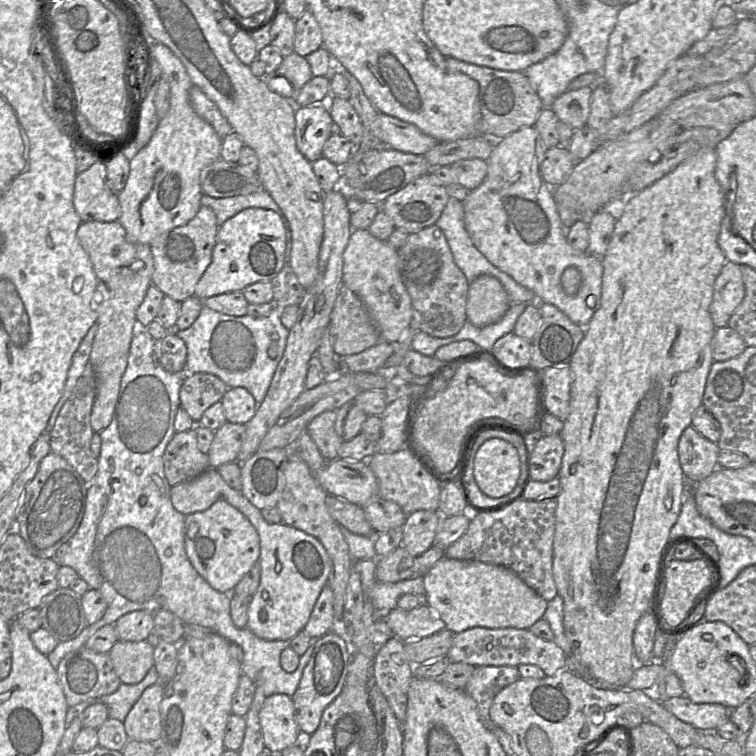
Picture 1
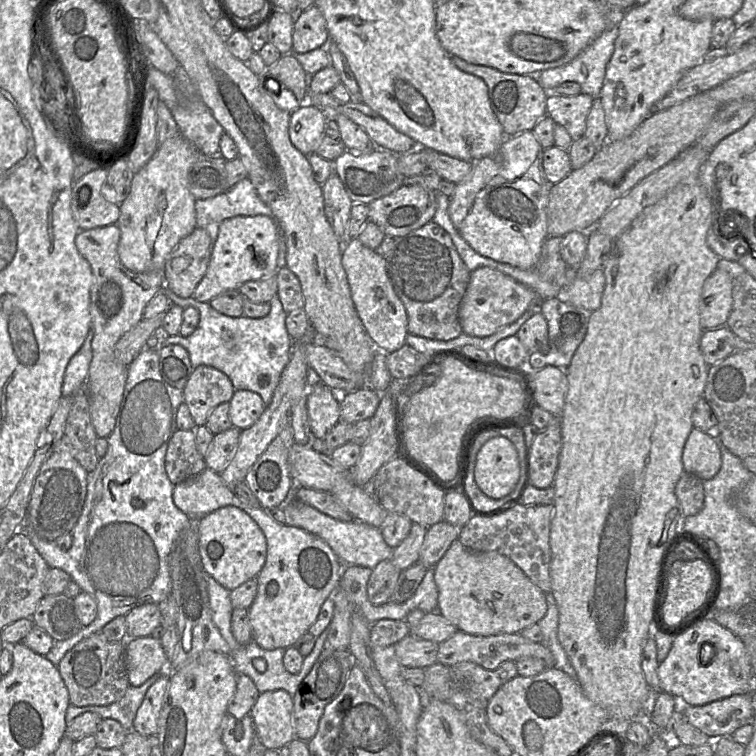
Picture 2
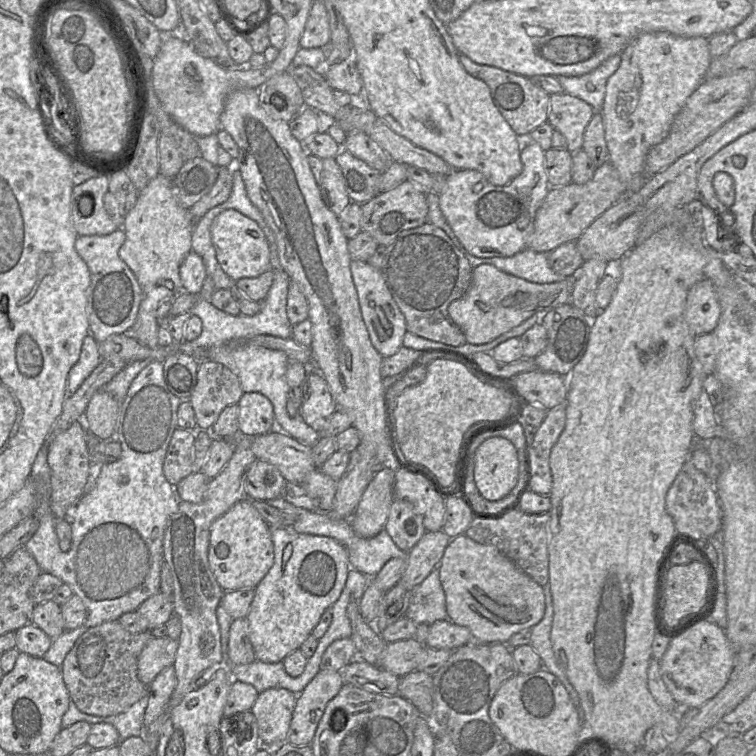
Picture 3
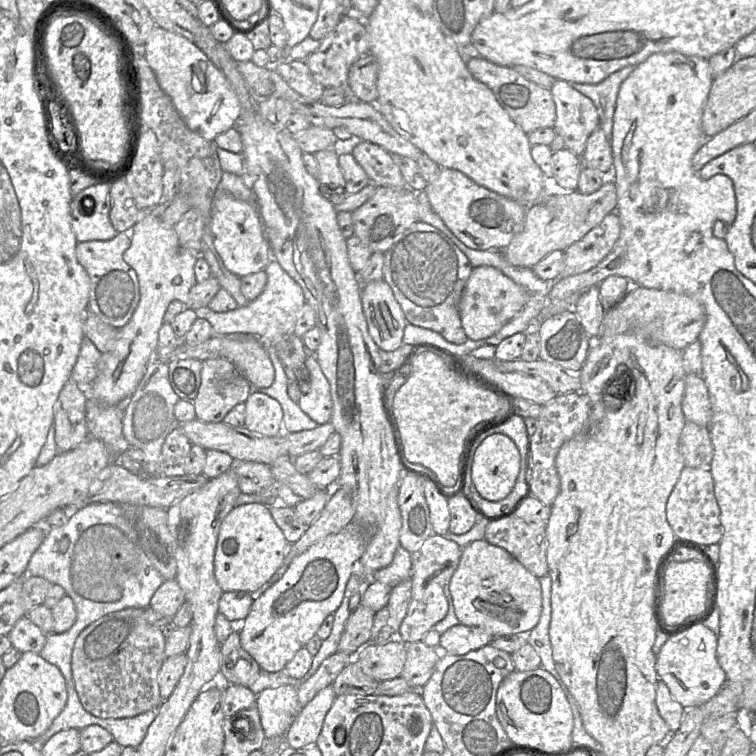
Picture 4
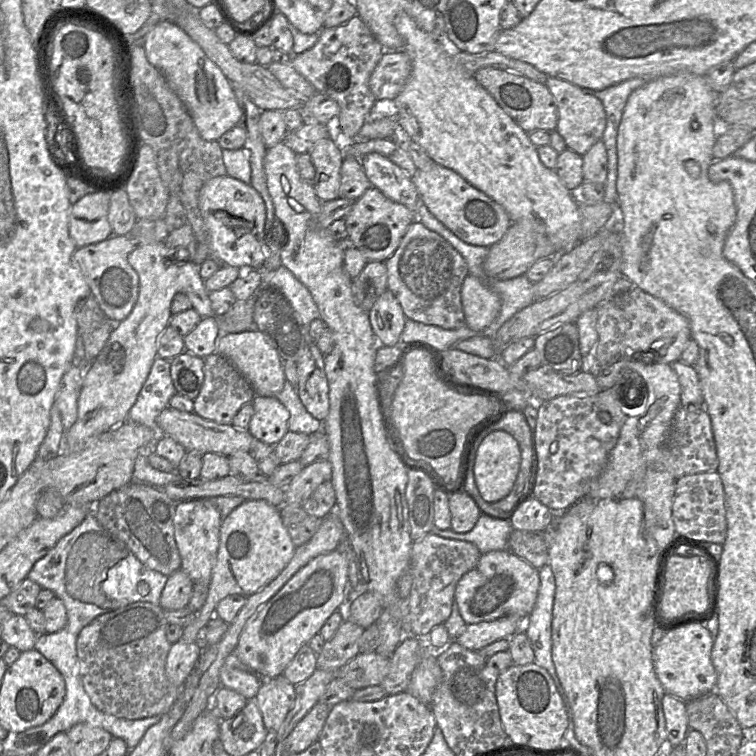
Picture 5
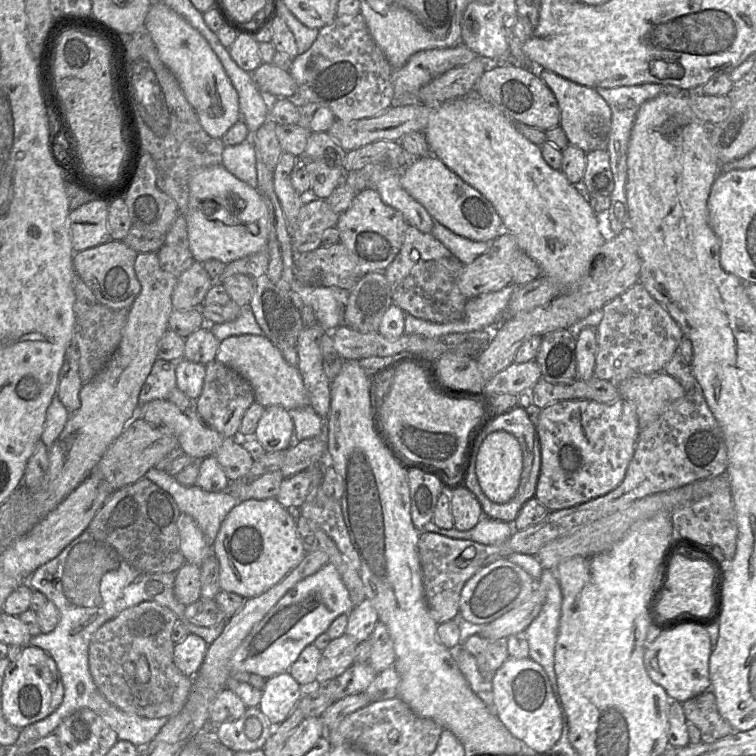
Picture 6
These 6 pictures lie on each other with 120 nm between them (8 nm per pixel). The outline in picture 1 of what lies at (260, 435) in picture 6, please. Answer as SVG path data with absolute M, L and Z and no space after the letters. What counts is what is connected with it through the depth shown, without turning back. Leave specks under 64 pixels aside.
M242 387L229 388L221 403L227 421L245 425L253 418L258 407L254 397Z

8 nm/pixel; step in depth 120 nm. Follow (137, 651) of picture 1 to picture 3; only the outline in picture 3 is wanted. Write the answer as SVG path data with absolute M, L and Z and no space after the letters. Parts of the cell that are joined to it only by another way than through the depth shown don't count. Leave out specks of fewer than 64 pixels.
M153 637L142 649L137 661L137 676L149 686L166 667L173 665L179 646L177 640L169 637Z

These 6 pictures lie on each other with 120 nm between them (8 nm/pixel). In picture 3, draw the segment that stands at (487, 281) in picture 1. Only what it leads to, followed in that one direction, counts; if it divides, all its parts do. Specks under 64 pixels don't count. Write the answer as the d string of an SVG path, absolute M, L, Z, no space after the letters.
M480 264L472 270L472 280L466 293L448 306L448 314L465 335L466 342L482 345L517 327L539 311L570 302L572 290L572 276L558 282L538 284L505 273L491 264Z

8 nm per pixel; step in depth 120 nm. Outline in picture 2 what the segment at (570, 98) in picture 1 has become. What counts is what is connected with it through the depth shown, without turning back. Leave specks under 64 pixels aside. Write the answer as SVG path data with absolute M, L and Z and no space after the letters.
M548 93L547 114L576 140L585 136L587 117L594 101L585 93L575 96Z

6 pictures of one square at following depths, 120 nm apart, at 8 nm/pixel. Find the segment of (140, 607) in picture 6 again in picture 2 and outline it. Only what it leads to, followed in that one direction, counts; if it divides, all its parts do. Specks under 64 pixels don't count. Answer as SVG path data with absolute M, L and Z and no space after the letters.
M100 631L80 641L63 656L57 668L72 705L105 706L124 696L130 686L125 665L124 643L108 641Z

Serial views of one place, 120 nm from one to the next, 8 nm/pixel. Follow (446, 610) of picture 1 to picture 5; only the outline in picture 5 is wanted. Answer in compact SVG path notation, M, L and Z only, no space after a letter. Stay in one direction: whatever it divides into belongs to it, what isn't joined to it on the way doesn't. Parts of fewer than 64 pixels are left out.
M510 550L490 551L482 554L476 567L460 578L455 588L455 600L467 625L501 617L527 620L535 606L539 587L539 569Z

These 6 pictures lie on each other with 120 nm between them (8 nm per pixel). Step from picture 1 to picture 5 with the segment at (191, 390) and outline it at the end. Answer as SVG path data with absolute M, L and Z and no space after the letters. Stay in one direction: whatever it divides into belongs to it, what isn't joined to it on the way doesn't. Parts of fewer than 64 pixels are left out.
M215 352L204 358L204 381L198 396L193 400L193 412L217 424L231 425L242 406L251 403L255 396L247 379L226 357Z

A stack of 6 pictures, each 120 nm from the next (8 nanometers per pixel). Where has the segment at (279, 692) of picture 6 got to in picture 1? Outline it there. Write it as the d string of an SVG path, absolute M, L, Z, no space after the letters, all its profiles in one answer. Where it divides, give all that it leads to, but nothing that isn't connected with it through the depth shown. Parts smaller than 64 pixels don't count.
M283 693L267 696L259 712L259 720L265 749L270 752L281 752L302 740L291 696Z

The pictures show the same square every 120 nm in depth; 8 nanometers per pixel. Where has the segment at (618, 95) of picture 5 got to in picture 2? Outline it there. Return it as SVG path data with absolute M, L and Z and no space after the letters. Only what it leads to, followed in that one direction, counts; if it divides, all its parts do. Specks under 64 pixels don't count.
M618 24L611 25L572 61L541 71L537 79L548 92L564 82L577 82L581 93L599 99L617 36Z

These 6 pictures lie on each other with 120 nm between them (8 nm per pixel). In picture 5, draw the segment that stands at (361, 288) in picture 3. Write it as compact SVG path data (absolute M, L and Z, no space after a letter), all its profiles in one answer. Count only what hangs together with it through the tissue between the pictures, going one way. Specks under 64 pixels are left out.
M389 290L378 297L368 316L378 344L394 346L400 342L406 317L399 302Z

